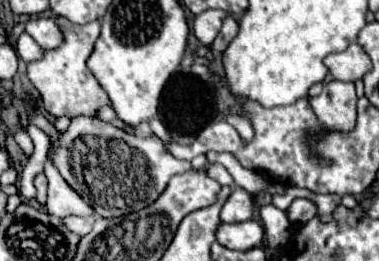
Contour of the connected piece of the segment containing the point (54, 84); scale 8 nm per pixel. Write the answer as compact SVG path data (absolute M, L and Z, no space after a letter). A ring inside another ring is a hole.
M60 22L64 42L56 50L46 50L40 60L28 62L28 80L36 86L42 96L44 110L54 116L96 116L96 110L108 104L108 96L102 86L96 82L94 74L88 70L86 60L94 50L94 42L100 36L100 22L88 22L84 26L76 26L70 22Z

